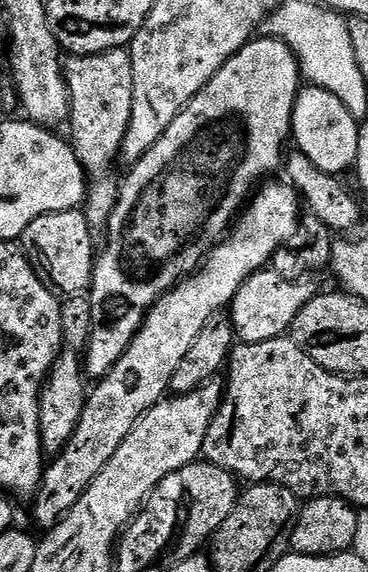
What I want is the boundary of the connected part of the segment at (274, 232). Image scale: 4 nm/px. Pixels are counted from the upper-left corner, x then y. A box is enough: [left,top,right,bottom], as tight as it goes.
[33,182,301,530]

